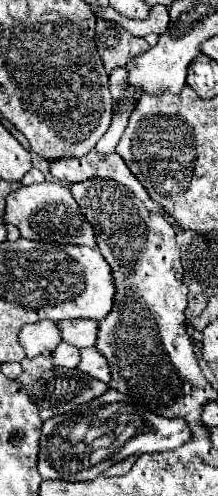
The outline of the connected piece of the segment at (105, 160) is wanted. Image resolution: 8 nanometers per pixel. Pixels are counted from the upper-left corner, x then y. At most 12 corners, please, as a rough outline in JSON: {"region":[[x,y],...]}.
{"region":[[89,151],[83,157],[49,159],[57,181],[115,179],[153,213],[175,223],[149,199],[119,153]]}

